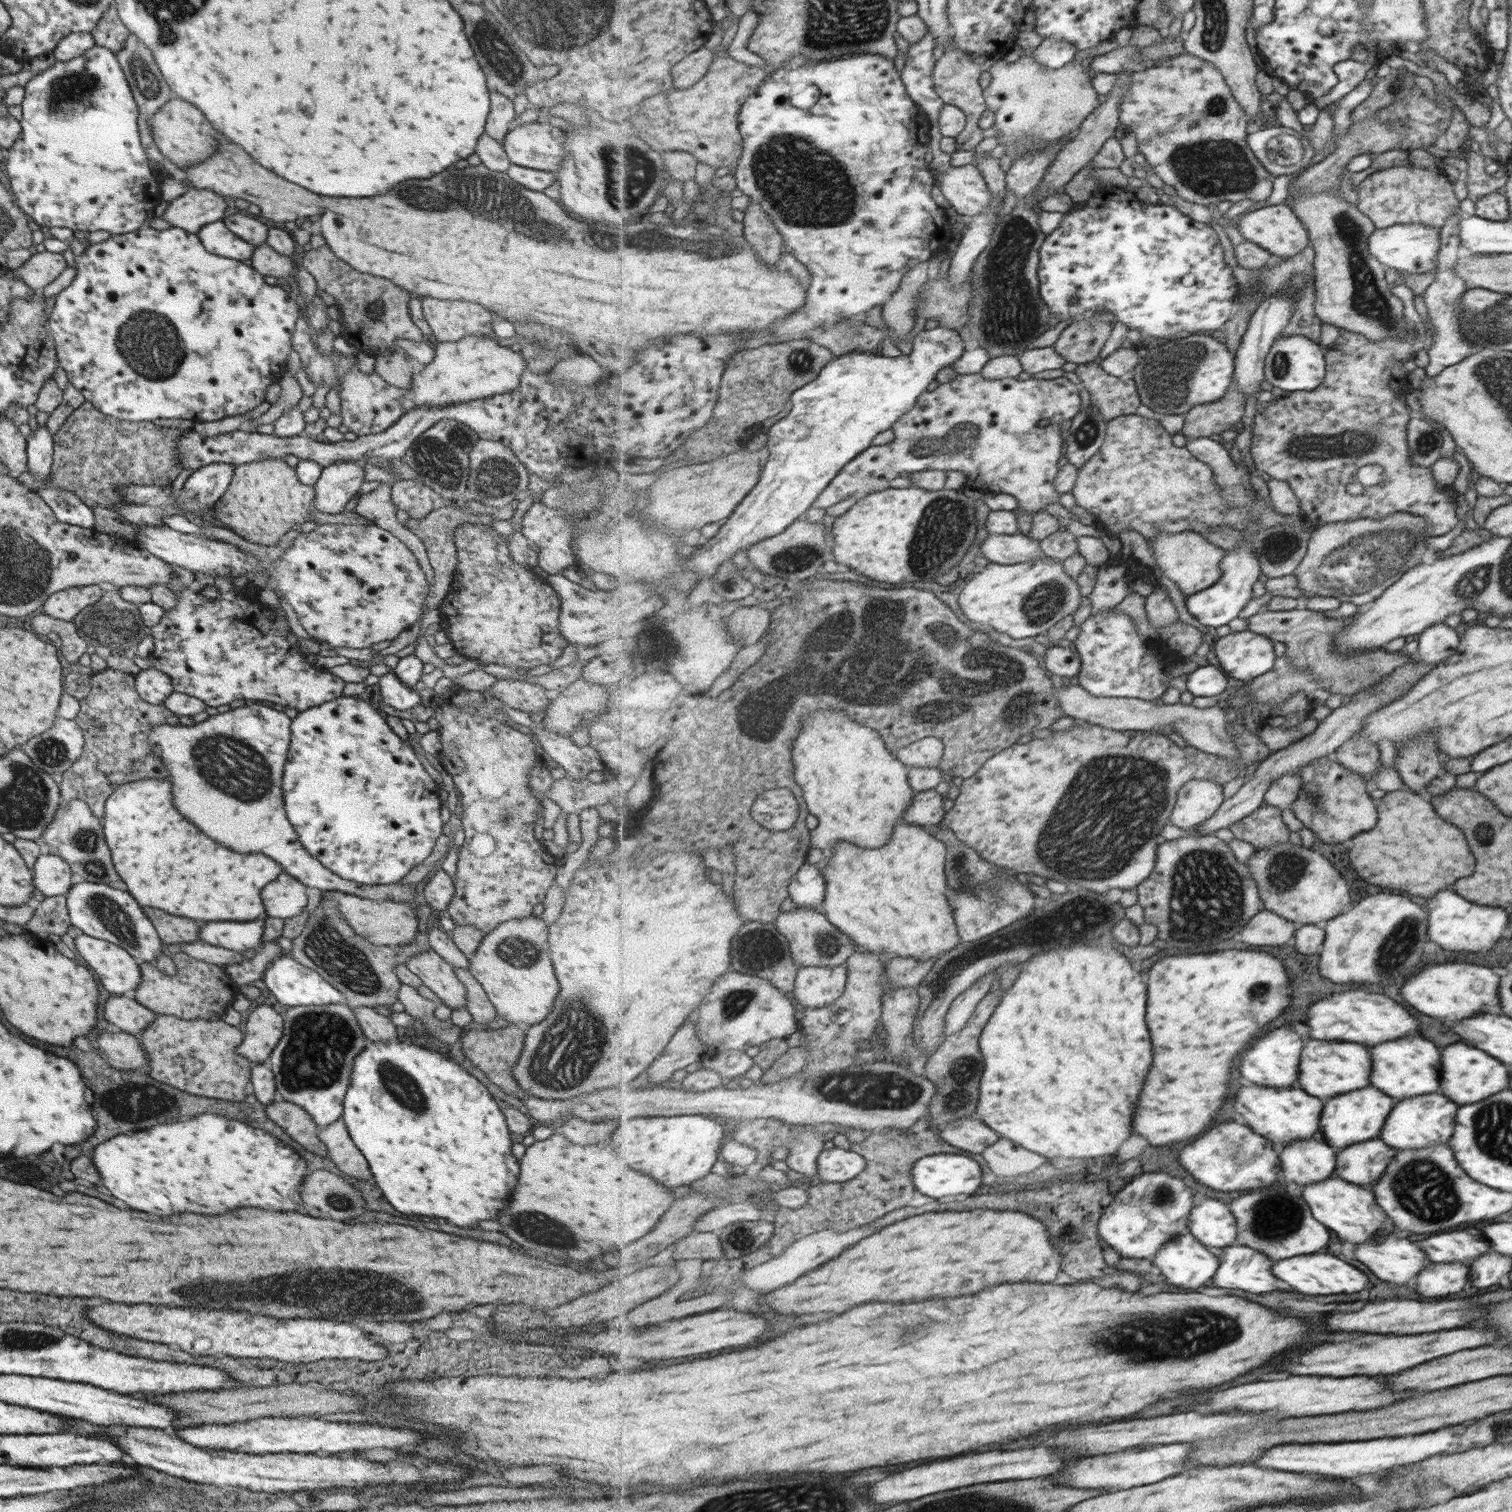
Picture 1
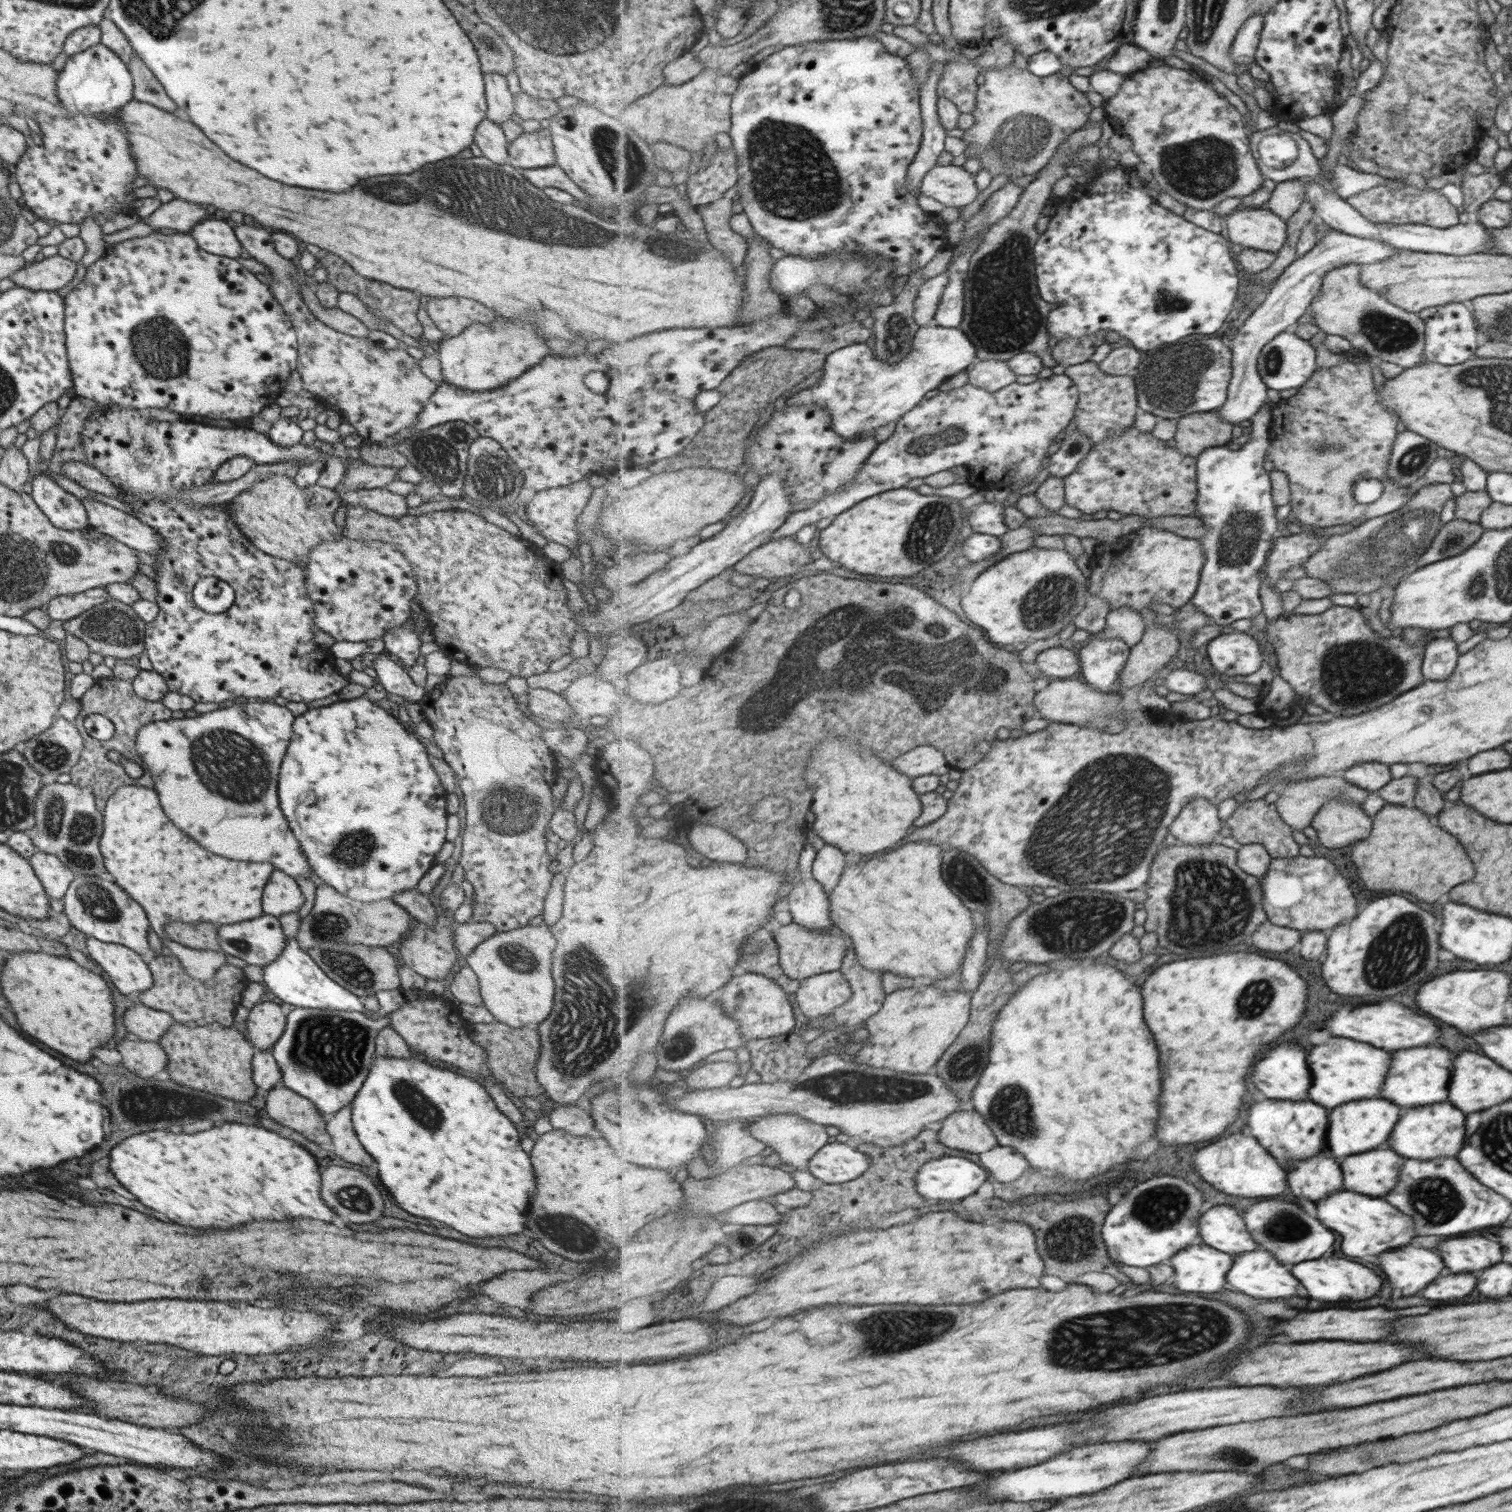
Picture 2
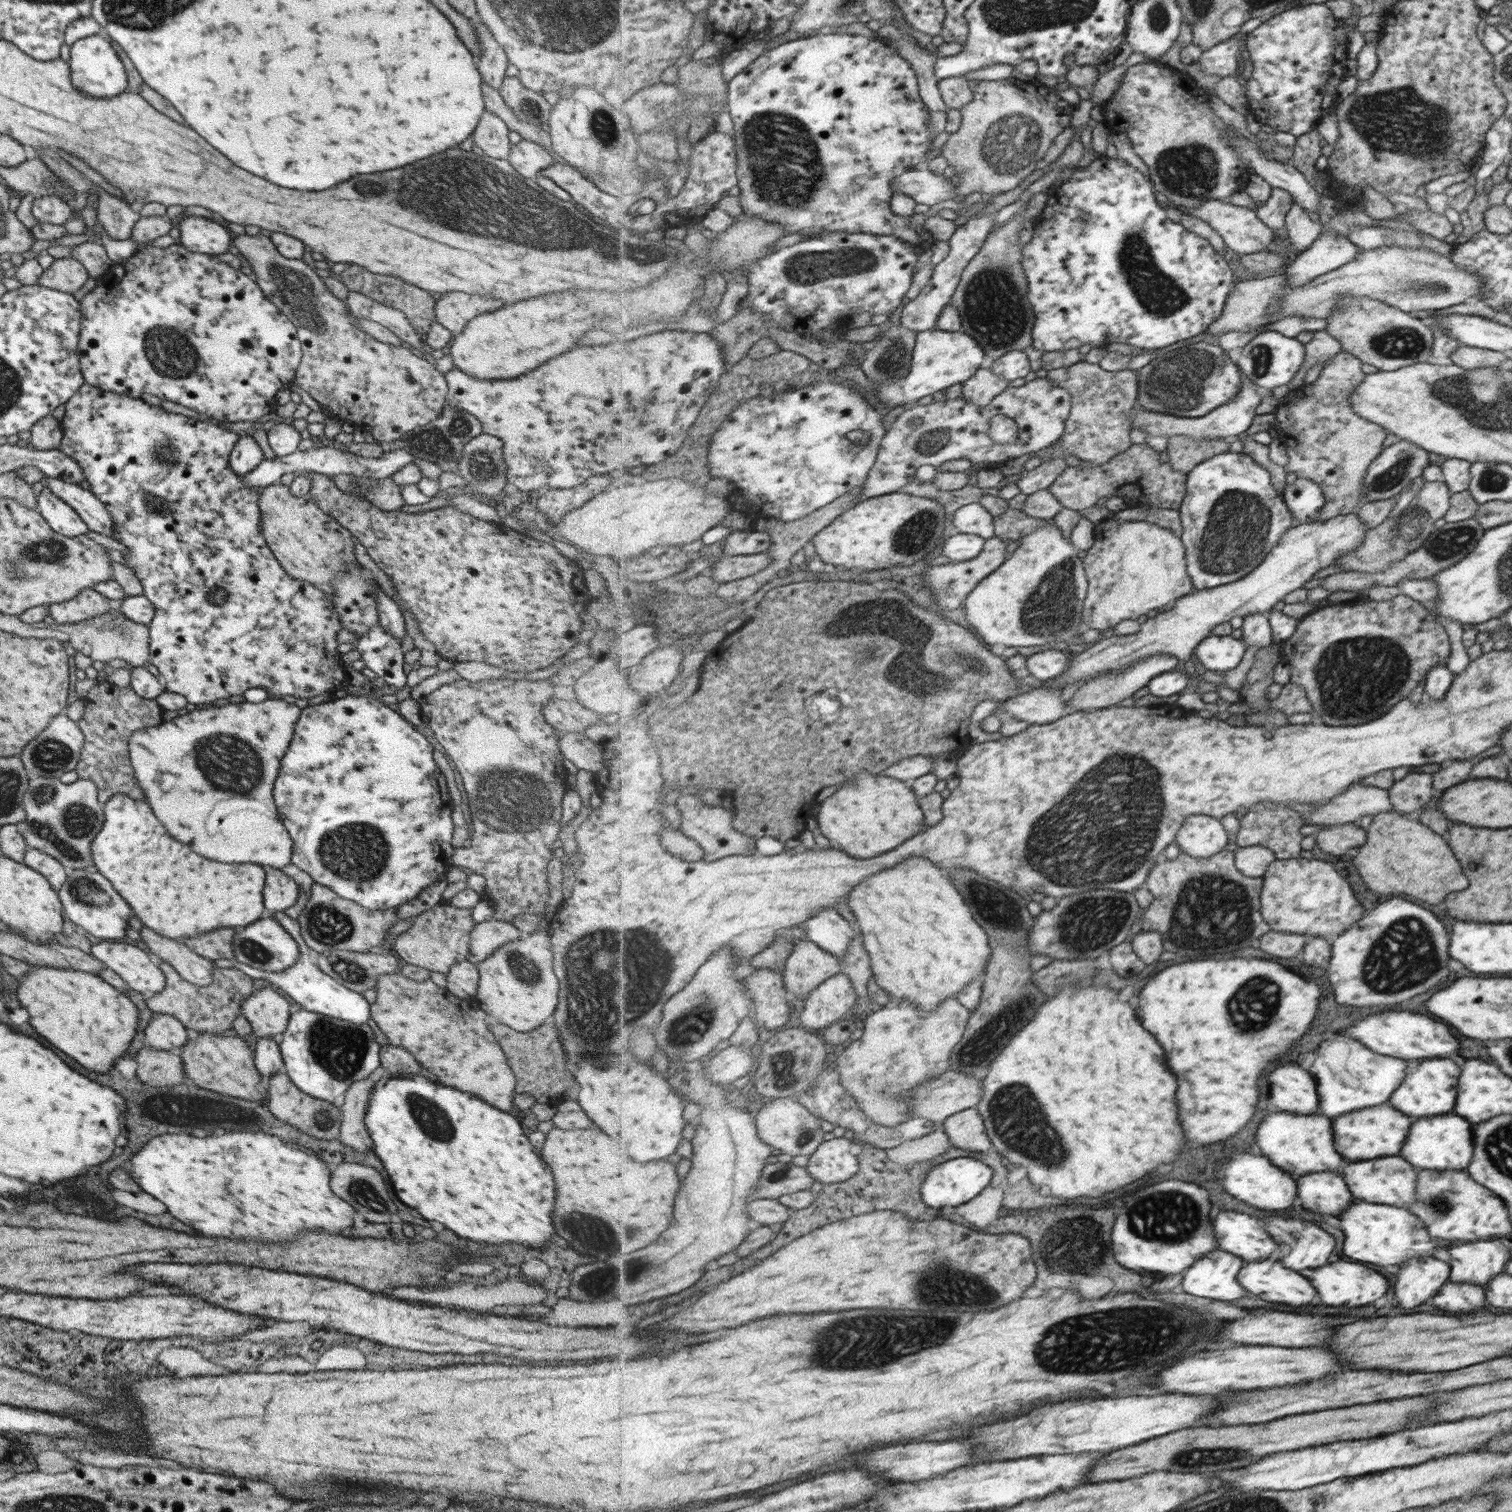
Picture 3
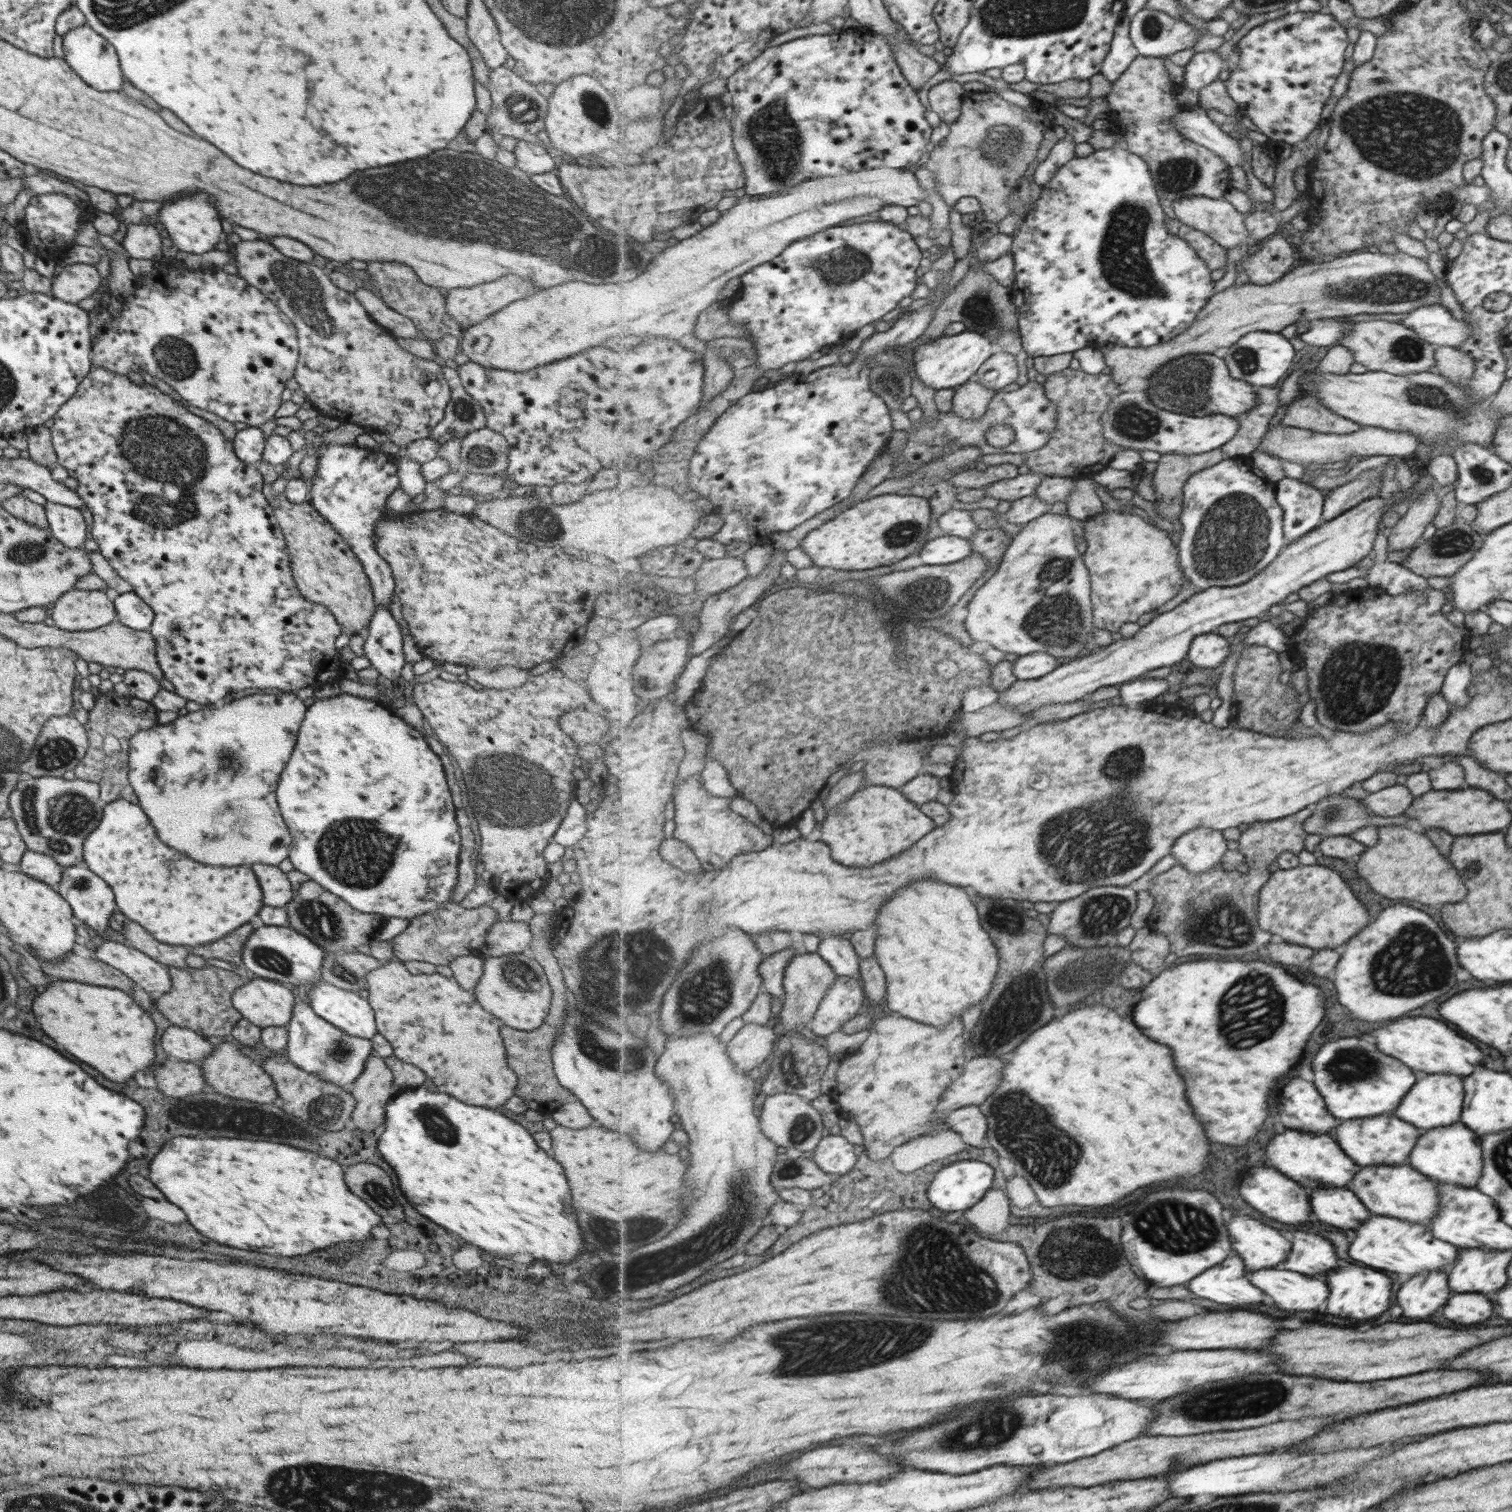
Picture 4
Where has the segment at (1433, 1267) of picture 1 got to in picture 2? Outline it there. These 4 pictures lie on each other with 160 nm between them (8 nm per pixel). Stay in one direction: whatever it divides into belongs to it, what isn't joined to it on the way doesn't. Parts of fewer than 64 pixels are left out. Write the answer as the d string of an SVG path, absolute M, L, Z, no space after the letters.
M1471 1272L1467 1274L1453 1274L1453 1276L1441 1276L1429 1292L1421 1292L1427 1300L1441 1300L1441 1302L1461 1302L1465 1296L1471 1294L1475 1288L1475 1276Z

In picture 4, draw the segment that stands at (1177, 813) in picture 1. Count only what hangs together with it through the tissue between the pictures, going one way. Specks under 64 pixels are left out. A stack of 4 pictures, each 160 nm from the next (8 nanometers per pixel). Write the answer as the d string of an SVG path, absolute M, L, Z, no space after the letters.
M1200 826L1177 840L1172 854L1191 873L1203 873L1222 862L1228 852L1227 848L1229 846L1223 831Z

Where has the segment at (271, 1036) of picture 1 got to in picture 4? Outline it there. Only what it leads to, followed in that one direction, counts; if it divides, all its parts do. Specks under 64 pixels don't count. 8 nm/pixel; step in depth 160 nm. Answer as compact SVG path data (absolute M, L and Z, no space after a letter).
M246 976L232 992L232 1005L260 1029L282 1027L290 1020L293 995L282 983Z

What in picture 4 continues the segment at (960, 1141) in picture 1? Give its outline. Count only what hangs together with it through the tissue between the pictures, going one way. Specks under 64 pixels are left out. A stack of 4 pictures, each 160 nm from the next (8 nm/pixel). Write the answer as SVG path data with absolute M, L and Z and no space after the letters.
M969 1105L953 1111L947 1116L946 1122L971 1146L979 1148L987 1140L988 1118L983 1114L980 1105Z

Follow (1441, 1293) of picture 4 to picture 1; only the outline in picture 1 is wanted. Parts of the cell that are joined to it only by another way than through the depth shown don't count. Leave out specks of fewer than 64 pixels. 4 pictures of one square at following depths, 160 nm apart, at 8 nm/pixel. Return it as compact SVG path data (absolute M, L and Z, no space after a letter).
M1385 1236L1373 1244L1359 1244L1355 1248L1355 1258L1363 1262L1379 1280L1393 1282L1397 1286L1407 1284L1415 1274L1427 1264L1425 1254L1397 1236Z

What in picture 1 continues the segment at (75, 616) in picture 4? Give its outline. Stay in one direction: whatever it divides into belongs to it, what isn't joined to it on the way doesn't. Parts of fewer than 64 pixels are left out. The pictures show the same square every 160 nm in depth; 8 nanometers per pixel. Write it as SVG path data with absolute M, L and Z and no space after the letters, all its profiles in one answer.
M98 585L75 586L59 590L43 601L43 612L59 620L72 621L80 610L97 602L102 592Z

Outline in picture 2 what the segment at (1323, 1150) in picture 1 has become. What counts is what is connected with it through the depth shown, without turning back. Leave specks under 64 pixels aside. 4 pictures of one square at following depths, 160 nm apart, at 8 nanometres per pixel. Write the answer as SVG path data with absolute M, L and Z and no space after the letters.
M1316 1154L1305 1160L1285 1164L1289 1172L1289 1190L1295 1198L1307 1198L1315 1203L1343 1188L1343 1172L1333 1159Z

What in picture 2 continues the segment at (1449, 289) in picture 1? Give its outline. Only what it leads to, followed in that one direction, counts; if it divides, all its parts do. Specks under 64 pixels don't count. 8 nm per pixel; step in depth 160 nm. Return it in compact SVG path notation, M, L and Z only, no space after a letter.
M1449 302L1419 311L1424 320L1424 358L1442 366L1454 366L1474 356L1481 339L1476 332L1475 318L1467 303Z

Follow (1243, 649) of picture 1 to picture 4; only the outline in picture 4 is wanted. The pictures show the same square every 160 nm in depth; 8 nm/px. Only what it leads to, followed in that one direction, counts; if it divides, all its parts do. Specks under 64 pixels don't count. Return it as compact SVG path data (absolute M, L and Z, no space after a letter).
M1217 632L1196 636L1188 653L1188 660L1198 668L1216 669L1231 654L1233 643L1234 640Z

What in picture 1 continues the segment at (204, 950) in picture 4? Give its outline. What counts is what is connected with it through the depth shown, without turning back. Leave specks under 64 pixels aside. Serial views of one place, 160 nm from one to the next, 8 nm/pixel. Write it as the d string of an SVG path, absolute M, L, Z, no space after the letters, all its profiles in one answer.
M143 908L143 912L145 912L145 916L149 916L162 943L189 943L198 939L199 926L193 920L169 916L169 914L153 910L153 908Z

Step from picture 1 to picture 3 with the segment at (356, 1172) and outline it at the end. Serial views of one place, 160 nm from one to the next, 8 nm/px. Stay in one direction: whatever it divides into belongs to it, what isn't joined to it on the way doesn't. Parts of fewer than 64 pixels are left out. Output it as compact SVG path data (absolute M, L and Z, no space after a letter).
M379 1066L364 1079L352 1082L344 1092L343 1104L339 1107L341 1120L338 1127L338 1140L357 1152L367 1152L367 1148L371 1148L371 1138L367 1134L363 1117L370 1090L384 1073L383 1068Z

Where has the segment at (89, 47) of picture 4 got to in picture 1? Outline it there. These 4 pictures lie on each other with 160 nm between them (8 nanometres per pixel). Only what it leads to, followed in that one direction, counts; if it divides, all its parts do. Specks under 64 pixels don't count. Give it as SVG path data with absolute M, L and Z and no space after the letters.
M94 44L81 56L55 61L23 88L20 135L5 150L2 162L16 206L39 226L104 230L111 235L141 228L143 220L152 217L154 206L162 201L158 184L167 176L160 172L158 163L152 161L156 169L148 166L137 131L137 107L114 52Z

